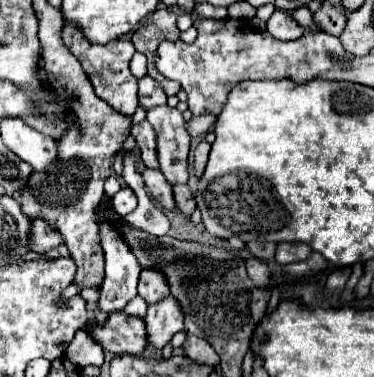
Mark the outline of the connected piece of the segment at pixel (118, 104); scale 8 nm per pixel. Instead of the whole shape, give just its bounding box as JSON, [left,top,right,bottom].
[61,22,137,116]

